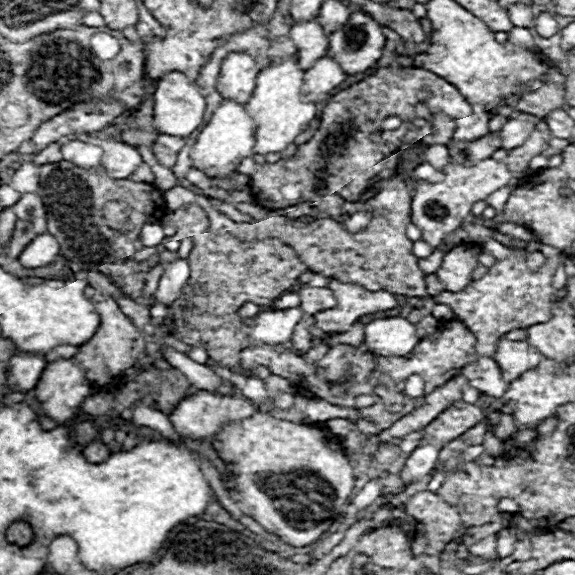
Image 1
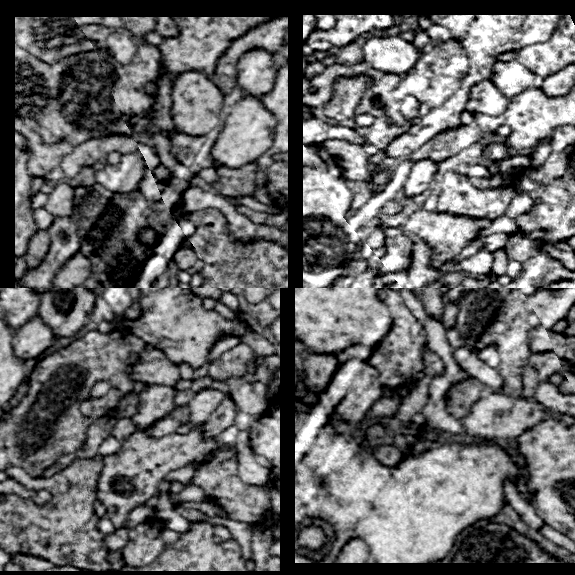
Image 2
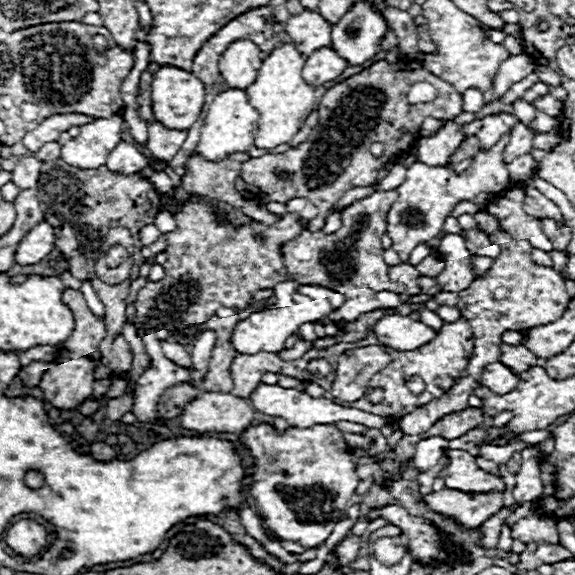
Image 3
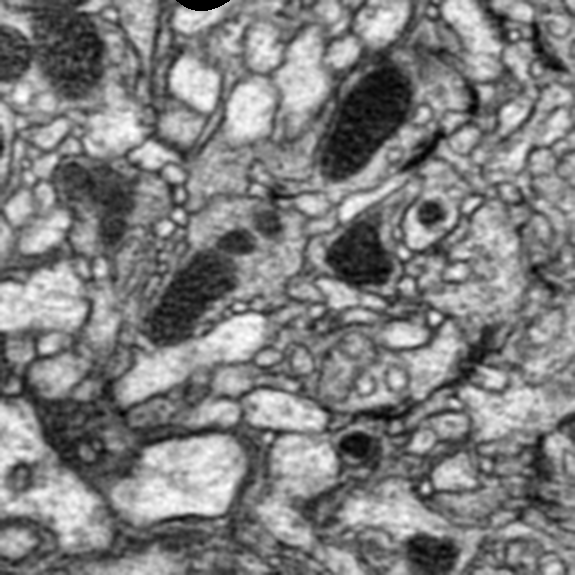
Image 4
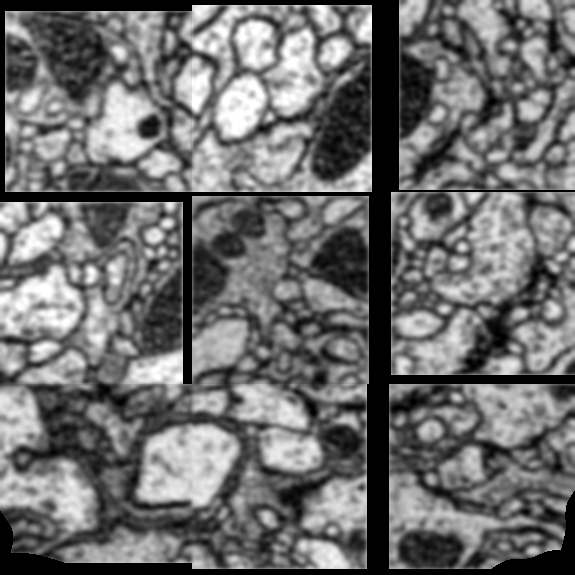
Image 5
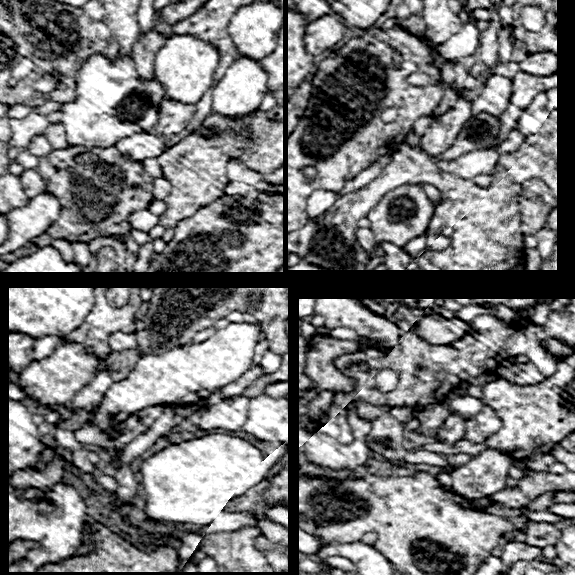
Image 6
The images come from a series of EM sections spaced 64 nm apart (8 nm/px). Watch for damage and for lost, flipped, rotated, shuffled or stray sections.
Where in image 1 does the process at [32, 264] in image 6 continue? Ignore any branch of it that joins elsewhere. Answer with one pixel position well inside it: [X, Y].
[38, 312]

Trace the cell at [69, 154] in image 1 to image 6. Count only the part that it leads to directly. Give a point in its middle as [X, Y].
[114, 102]

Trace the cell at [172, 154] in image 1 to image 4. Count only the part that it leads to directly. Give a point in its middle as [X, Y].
[177, 124]

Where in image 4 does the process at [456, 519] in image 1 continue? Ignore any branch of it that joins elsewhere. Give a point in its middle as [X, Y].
[493, 490]

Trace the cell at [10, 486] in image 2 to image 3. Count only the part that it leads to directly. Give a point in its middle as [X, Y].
[217, 180]

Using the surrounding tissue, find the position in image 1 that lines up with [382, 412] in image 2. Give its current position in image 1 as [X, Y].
[90, 408]

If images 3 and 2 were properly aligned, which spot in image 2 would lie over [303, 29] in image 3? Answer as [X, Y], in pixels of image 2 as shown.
[15, 296]

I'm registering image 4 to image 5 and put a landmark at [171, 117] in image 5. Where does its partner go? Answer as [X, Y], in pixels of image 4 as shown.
[167, 106]

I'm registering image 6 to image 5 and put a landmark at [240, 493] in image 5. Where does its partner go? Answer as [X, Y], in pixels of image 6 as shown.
[275, 484]

